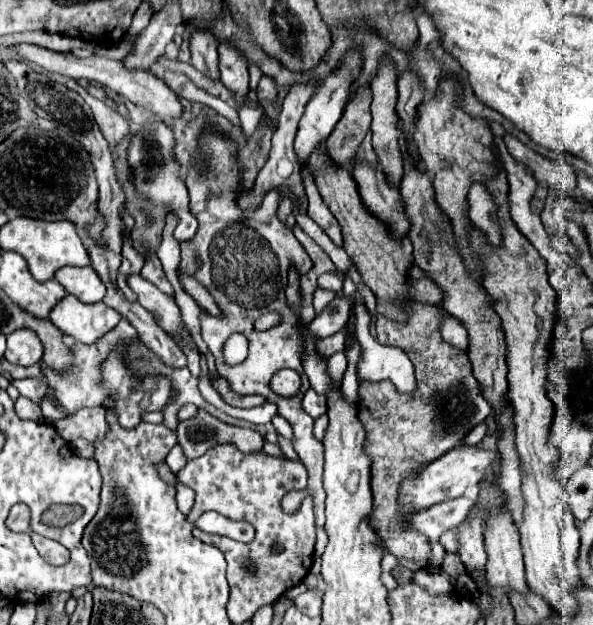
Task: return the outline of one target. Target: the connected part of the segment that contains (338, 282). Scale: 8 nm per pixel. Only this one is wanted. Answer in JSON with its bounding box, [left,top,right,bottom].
[318,272,344,292]

